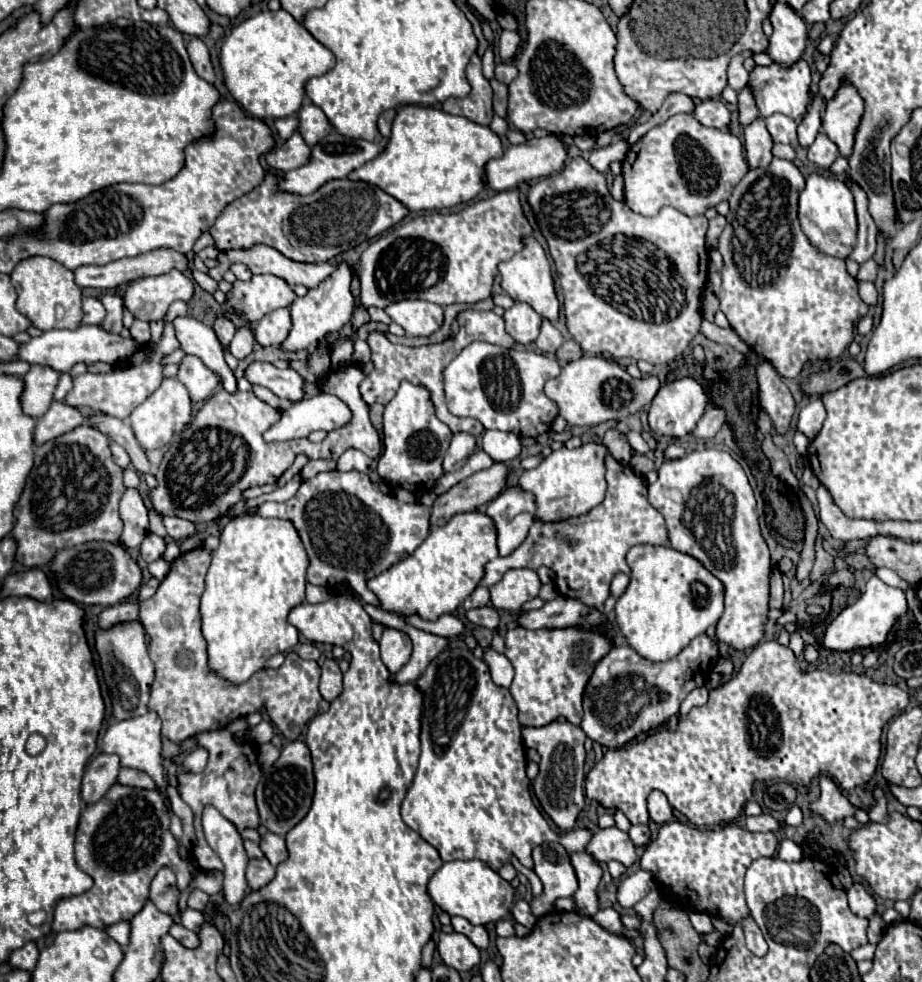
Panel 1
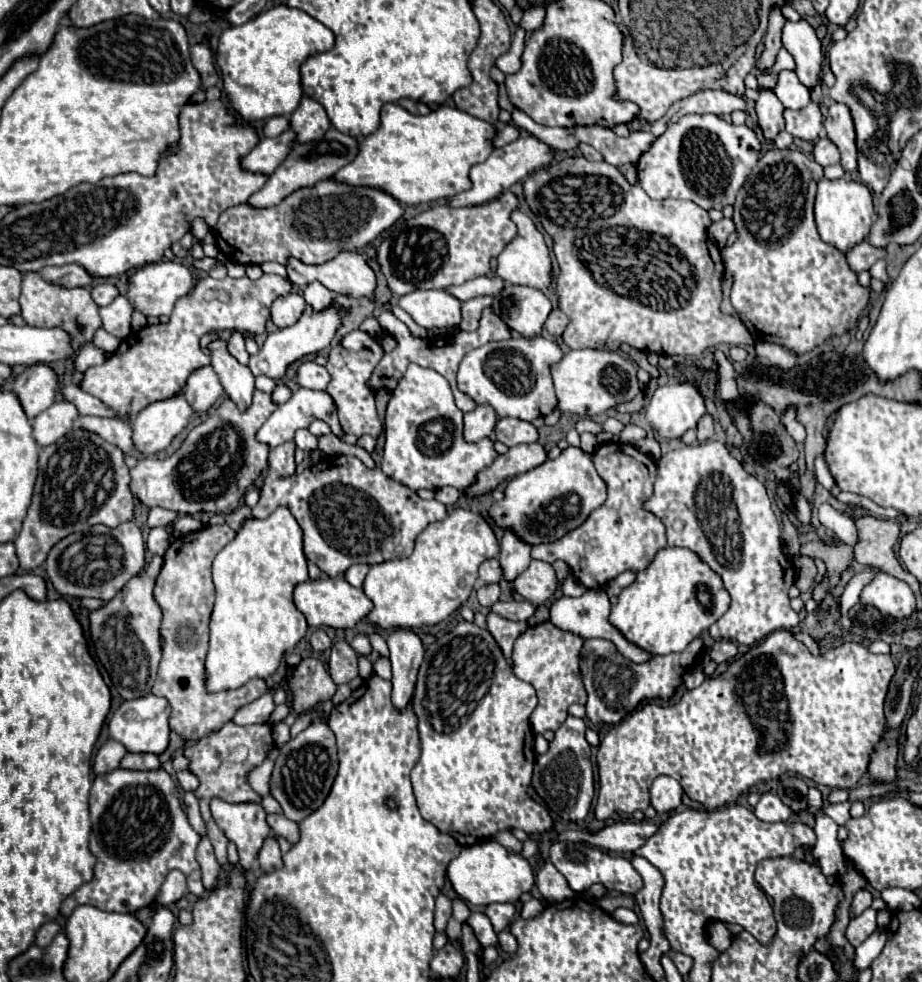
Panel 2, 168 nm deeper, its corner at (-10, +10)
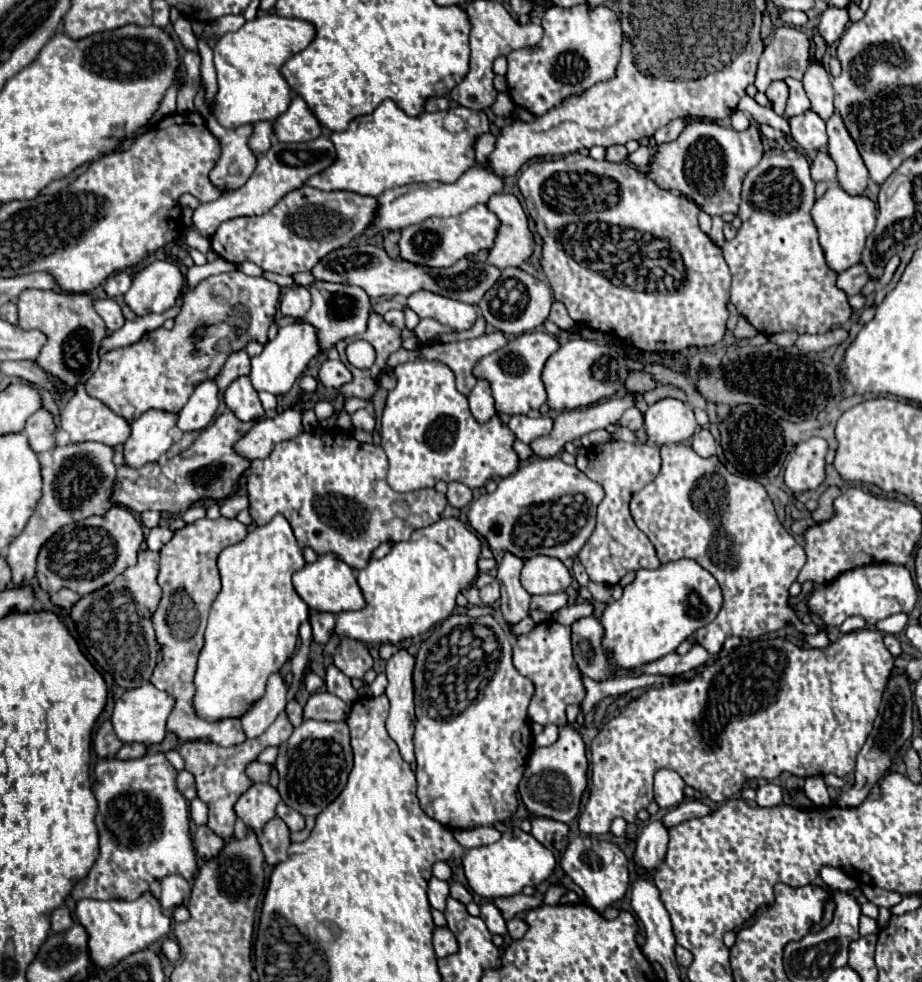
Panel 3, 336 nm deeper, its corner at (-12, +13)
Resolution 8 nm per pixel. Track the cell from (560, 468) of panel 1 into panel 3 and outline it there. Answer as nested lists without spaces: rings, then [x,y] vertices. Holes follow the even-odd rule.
[[[558,456],[554,458],[530,458],[528,464],[520,464],[520,468],[502,478],[498,482],[496,492],[484,494],[478,500],[470,504],[468,512],[468,528],[472,528],[474,534],[484,538],[492,552],[510,552],[518,556],[520,560],[530,560],[534,556],[552,556],[558,560],[574,558],[596,526],[596,506],[600,504],[604,496],[604,490],[600,484],[592,482],[584,472],[580,472],[576,466],[564,464]]]

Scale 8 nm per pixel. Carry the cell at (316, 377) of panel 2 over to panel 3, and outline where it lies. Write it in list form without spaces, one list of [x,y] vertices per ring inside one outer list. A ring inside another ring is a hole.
[[[326,360],[318,372],[318,380],[328,388],[340,388],[352,380],[352,374],[340,360]]]

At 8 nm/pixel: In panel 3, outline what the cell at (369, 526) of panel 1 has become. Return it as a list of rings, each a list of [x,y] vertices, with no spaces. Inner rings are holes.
[[[328,428],[322,434],[316,430],[300,432],[296,438],[280,442],[274,446],[272,454],[264,460],[252,460],[244,472],[246,492],[248,492],[248,510],[258,526],[268,524],[276,514],[282,514],[298,540],[298,544],[310,546],[316,554],[334,552],[348,566],[360,570],[368,564],[372,552],[382,542],[402,542],[408,540],[414,530],[434,524],[446,508],[446,496],[434,488],[420,488],[414,492],[398,494],[386,482],[388,460],[380,446],[362,444],[340,428]]]

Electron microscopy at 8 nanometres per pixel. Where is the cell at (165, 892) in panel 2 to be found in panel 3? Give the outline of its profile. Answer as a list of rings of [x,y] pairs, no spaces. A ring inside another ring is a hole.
[[[178,874],[166,876],[162,880],[162,894],[160,894],[160,904],[162,908],[176,908],[182,902],[188,900],[190,894],[190,882]]]

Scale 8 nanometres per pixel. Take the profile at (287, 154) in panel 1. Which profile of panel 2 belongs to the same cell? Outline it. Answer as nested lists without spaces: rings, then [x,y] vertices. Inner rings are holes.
[[[292,129],[278,137],[272,137],[272,139],[262,137],[260,143],[252,149],[252,153],[248,157],[244,157],[242,165],[248,171],[260,171],[260,173],[272,175],[274,169],[278,169],[278,165],[288,157],[292,143],[296,143]]]

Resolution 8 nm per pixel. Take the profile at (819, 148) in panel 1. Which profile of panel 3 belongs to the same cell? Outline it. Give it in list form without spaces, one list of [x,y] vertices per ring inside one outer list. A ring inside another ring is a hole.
[[[820,150],[812,162],[812,180],[814,182],[834,182],[836,180],[836,164],[824,150]]]

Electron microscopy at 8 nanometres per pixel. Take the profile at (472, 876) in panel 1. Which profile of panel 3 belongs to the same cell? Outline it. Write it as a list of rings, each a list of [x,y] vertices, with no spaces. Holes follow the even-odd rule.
[[[508,828],[498,842],[490,846],[470,848],[462,864],[468,884],[476,894],[484,898],[500,898],[500,896],[506,898],[522,892],[524,886],[538,886],[544,880],[548,880],[548,876],[556,868],[556,858],[532,834],[524,832],[522,828]]]

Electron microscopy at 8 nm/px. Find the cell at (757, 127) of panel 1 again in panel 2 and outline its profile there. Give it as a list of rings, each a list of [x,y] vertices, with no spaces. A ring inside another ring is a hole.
[[[762,91],[758,101],[756,101],[756,115],[758,115],[758,125],[762,129],[762,135],[768,143],[774,143],[774,137],[784,129],[784,119],[782,119],[782,103],[778,97],[774,97],[772,91]]]

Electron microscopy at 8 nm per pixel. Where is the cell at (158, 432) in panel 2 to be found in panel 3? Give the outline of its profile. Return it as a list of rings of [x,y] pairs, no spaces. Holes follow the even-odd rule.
[[[148,410],[132,422],[132,434],[124,442],[124,464],[140,468],[148,462],[158,462],[172,446],[168,430],[176,424],[176,414]]]

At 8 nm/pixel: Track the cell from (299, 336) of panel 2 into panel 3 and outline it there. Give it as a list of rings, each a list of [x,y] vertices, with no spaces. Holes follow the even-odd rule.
[[[308,322],[302,324],[290,324],[290,326],[282,326],[276,334],[274,340],[270,340],[264,346],[264,352],[256,358],[252,358],[252,370],[248,374],[252,386],[262,392],[270,392],[274,396],[278,394],[286,394],[294,382],[302,376],[304,368],[308,366],[308,362],[318,354],[318,342],[316,342],[316,330],[312,330],[312,326],[308,326]]]

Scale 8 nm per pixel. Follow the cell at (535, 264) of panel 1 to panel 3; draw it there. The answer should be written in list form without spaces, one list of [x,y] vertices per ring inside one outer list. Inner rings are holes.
[[[494,194],[486,202],[488,210],[500,220],[488,262],[504,270],[506,266],[522,266],[532,256],[532,232],[528,230],[526,214],[514,194]]]

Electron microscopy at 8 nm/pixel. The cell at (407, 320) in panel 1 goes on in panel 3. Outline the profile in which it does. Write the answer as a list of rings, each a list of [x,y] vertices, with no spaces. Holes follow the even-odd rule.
[[[424,290],[420,294],[408,296],[408,308],[412,308],[420,318],[438,320],[440,324],[446,324],[456,332],[470,330],[478,316],[474,306],[444,298],[440,294],[428,294]]]

